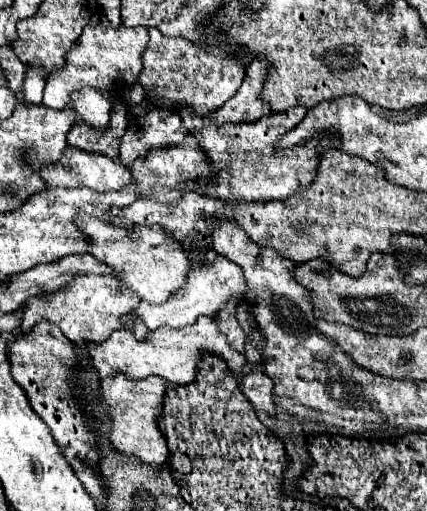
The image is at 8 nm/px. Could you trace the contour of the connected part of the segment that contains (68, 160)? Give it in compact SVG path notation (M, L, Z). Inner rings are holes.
M67 147L63 153L63 159L59 159L53 167L45 167L43 179L47 179L49 187L87 187L99 193L107 193L107 191L121 191L129 185L135 183L133 173L127 167L121 167L121 163L99 155L99 153L87 153L81 151L77 147Z

